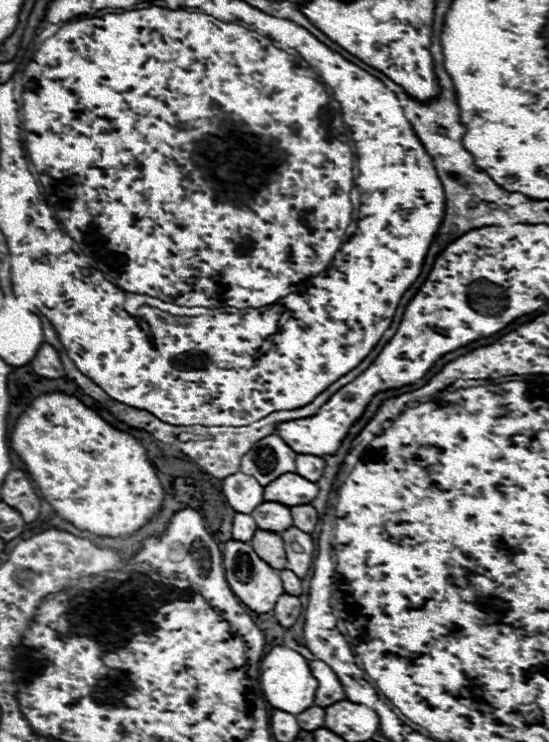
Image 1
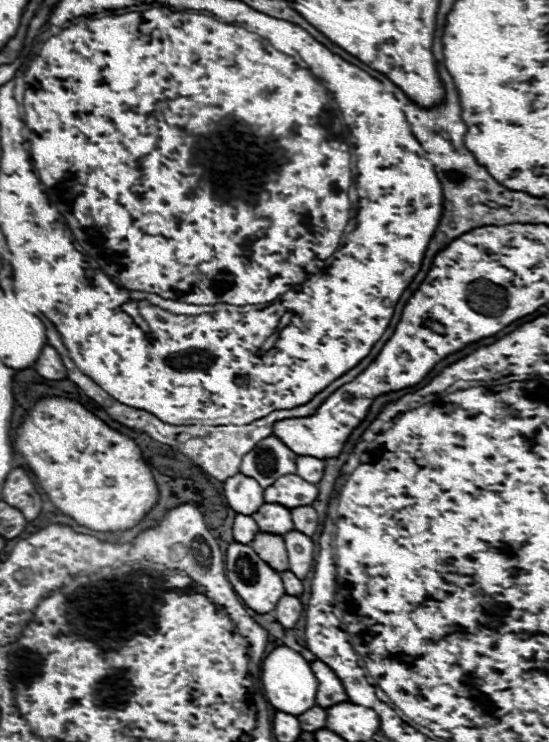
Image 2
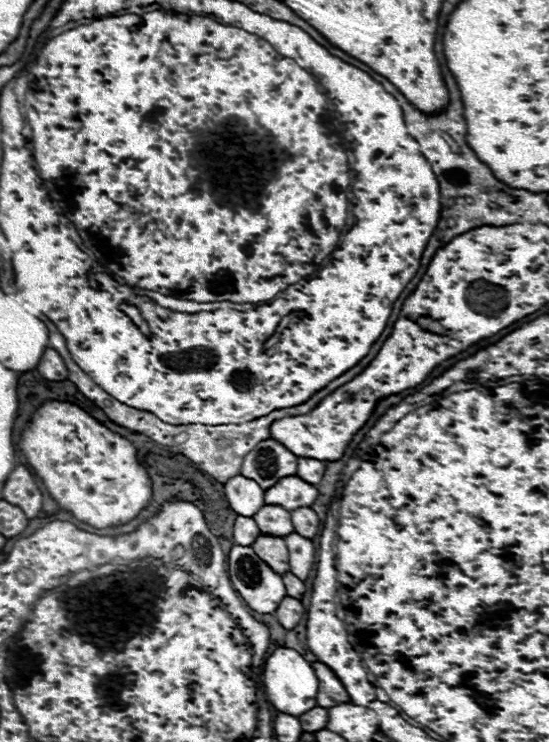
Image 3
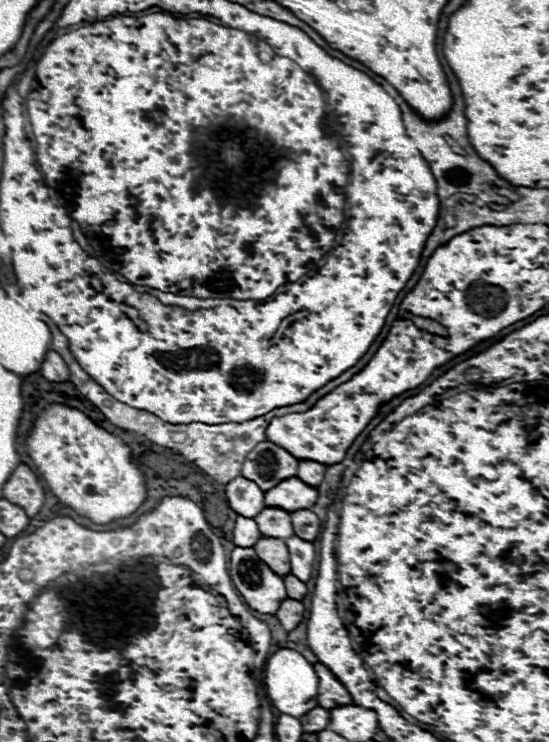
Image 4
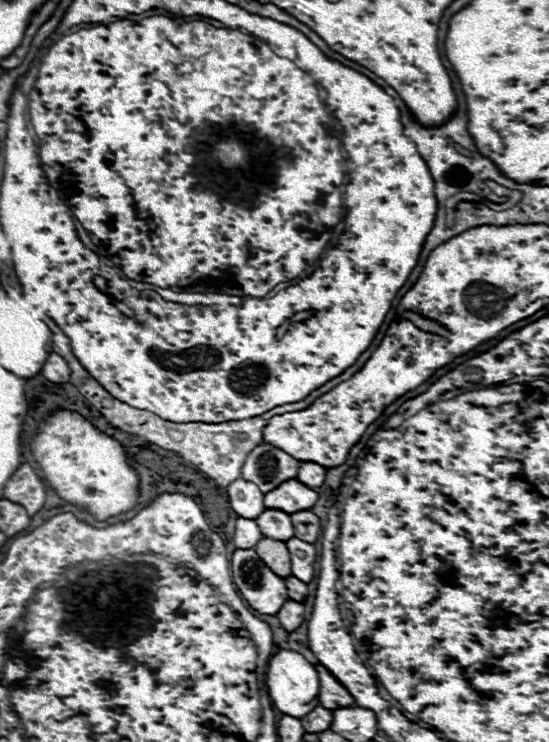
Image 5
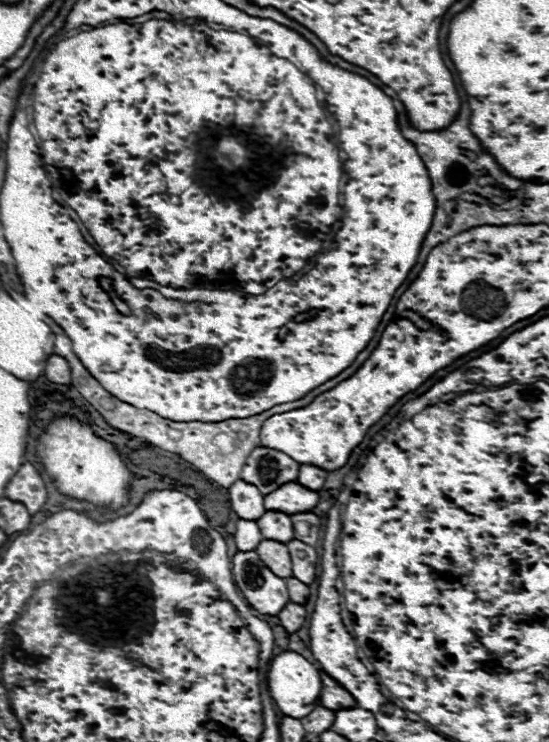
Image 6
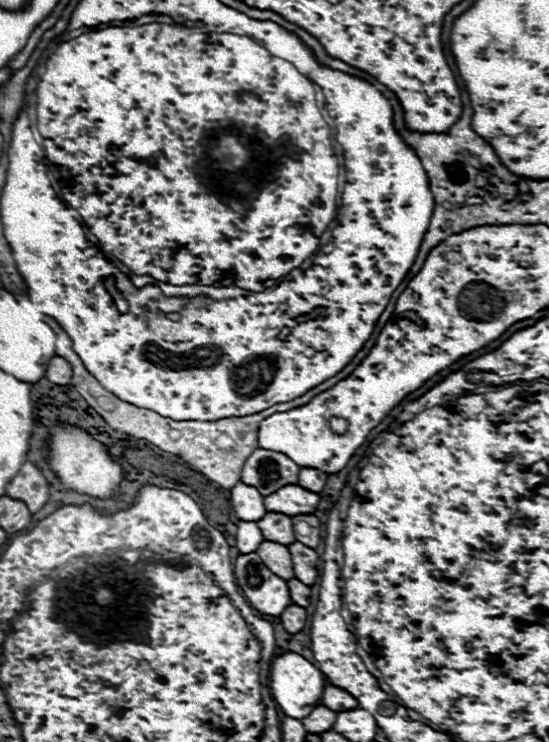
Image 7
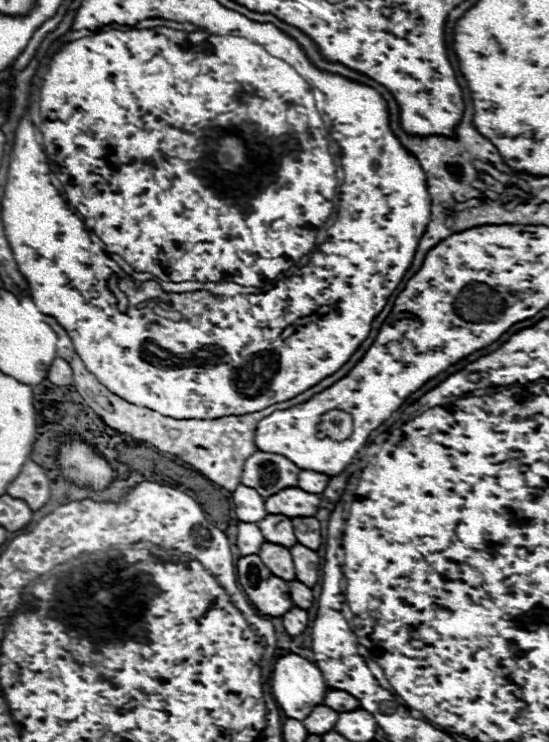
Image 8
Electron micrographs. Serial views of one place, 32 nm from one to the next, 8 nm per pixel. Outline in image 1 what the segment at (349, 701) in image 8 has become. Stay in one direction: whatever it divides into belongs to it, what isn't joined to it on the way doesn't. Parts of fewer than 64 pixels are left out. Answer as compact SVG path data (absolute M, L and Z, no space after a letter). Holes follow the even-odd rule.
M312 660L310 662L310 672L318 680L318 690L316 690L316 698L314 698L314 702L318 706L328 708L328 706L332 706L340 700L346 700L342 684L336 678L336 674L330 670L330 666L322 664L322 660Z

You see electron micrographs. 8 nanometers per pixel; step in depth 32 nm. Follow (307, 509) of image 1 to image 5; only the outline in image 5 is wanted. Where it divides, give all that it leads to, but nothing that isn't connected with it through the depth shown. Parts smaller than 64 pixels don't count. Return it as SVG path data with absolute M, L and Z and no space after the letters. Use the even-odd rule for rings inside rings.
M304 510L304 512L292 514L292 524L294 524L296 538L302 538L304 542L316 544L318 536L320 536L320 518L314 512Z

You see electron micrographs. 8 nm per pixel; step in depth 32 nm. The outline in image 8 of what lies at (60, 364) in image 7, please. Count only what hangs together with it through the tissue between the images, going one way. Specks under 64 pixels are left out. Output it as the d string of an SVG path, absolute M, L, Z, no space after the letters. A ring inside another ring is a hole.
M54 358L54 362L48 368L48 380L56 386L68 386L72 384L72 368L66 360Z

